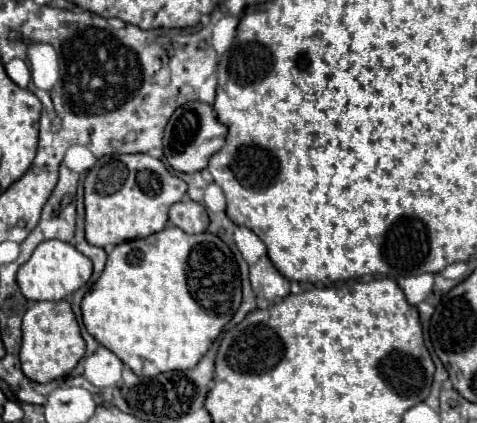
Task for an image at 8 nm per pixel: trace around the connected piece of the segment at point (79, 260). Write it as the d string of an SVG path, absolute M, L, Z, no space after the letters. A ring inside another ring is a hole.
M44 240L32 252L32 258L18 270L16 280L28 300L64 300L72 296L92 276L92 262L72 244L62 240Z

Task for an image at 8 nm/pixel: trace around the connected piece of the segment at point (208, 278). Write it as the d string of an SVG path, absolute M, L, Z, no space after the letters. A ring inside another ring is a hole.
M166 226L148 238L116 244L100 278L82 298L86 330L112 350L136 376L156 376L168 370L194 368L240 306L240 272L230 248L214 234L186 234Z

